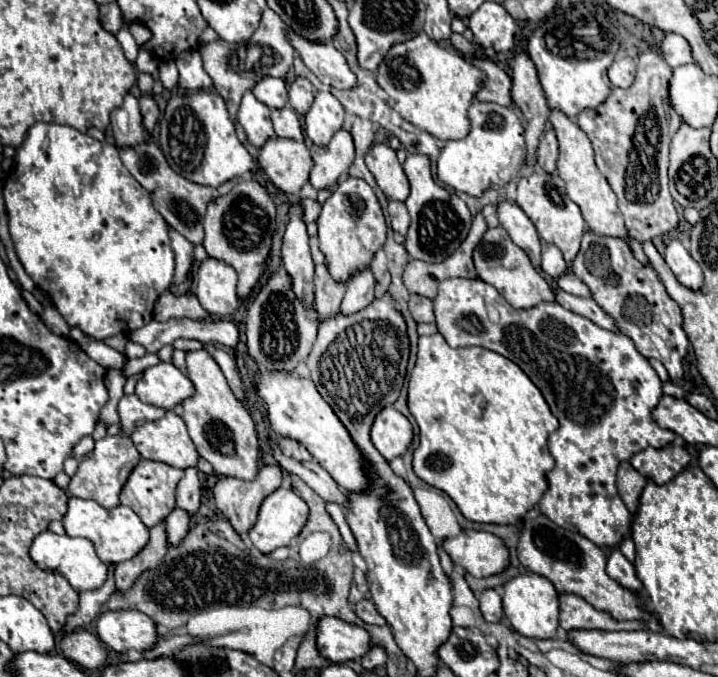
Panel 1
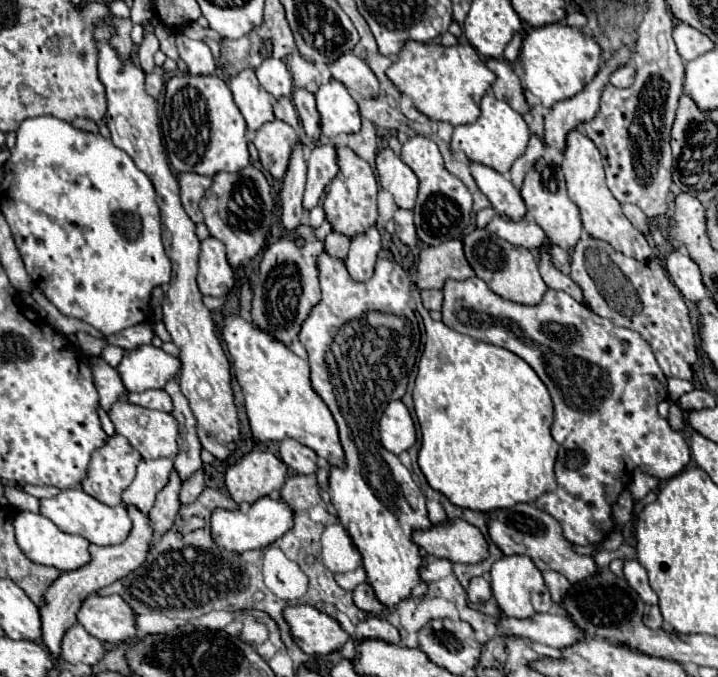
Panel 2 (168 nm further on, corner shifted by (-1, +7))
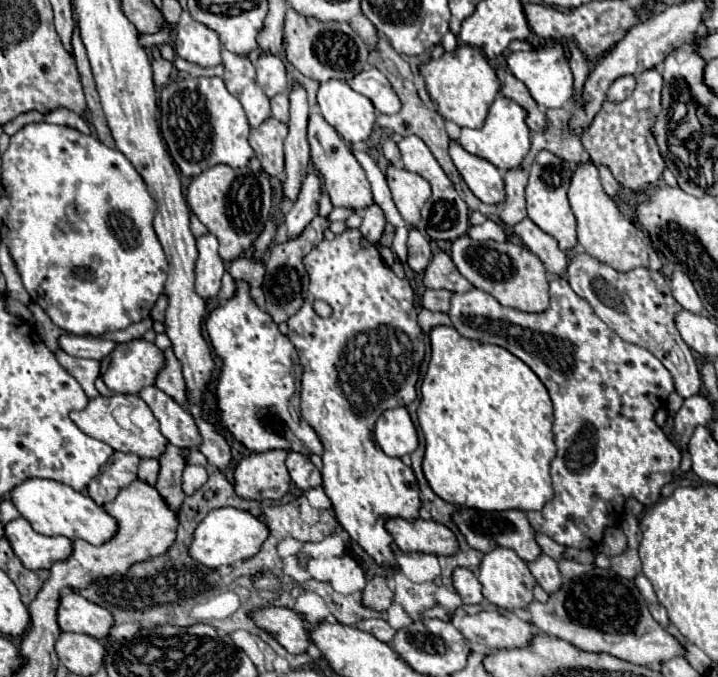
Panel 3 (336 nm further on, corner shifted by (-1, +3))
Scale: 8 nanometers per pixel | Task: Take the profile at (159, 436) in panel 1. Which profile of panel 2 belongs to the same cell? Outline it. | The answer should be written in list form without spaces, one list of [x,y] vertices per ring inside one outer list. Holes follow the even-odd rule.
[[[125,399],[117,401],[109,413],[115,431],[121,433],[131,441],[131,445],[145,457],[145,459],[157,459],[157,457],[169,457],[175,459],[179,453],[177,445],[177,435],[179,435],[179,423],[175,423],[175,417],[165,411],[153,411],[153,409],[143,409],[127,403]]]

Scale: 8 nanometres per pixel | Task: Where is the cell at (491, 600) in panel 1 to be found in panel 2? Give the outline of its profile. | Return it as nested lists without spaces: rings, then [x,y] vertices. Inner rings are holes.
[[[475,577],[471,579],[469,587],[467,587],[467,595],[471,603],[487,603],[493,595],[491,595],[491,583],[485,577]]]

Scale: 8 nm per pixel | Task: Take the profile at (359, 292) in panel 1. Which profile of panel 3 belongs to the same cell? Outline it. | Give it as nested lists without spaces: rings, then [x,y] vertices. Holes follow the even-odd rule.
[[[377,203],[365,207],[363,209],[363,225],[361,225],[361,233],[363,233],[365,241],[367,243],[377,243],[381,239],[385,223],[387,223],[385,213]]]

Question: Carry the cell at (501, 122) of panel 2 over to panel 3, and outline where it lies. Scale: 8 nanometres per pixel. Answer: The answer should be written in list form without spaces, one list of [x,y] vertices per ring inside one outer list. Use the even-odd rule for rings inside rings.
[[[497,95],[497,99],[489,109],[485,125],[481,129],[461,129],[459,143],[463,145],[465,151],[491,161],[499,169],[515,169],[523,163],[525,155],[529,153],[529,127],[525,119],[527,111],[521,105],[503,95]]]

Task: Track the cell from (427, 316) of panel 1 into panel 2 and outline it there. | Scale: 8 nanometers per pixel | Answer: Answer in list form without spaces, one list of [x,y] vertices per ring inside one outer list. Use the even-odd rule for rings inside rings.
[[[421,291],[421,303],[427,311],[439,311],[443,303],[443,293],[441,291]]]

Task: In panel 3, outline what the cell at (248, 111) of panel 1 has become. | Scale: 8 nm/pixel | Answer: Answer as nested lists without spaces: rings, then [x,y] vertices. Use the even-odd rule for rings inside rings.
[[[227,49],[221,51],[221,57],[223,57],[223,67],[225,67],[223,79],[229,93],[237,97],[239,103],[243,105],[249,125],[259,127],[271,115],[271,107],[269,107],[267,95],[257,83],[257,75],[255,75],[255,67],[251,59],[229,53]]]

